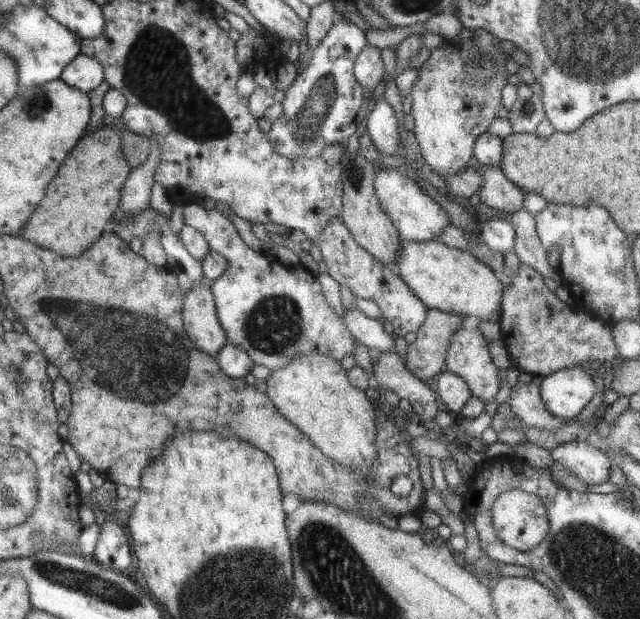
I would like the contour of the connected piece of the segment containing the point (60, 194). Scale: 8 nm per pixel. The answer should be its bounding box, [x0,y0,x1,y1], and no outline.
[21,120,131,257]

